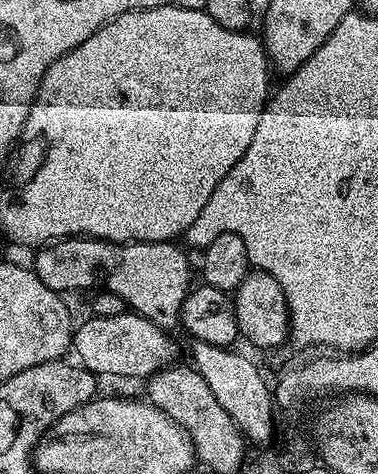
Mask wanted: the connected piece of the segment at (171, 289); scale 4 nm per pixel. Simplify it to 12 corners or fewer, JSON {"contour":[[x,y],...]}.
{"contour":[[71,237],[32,269],[59,293],[101,286],[177,328],[192,290],[174,241]]}

